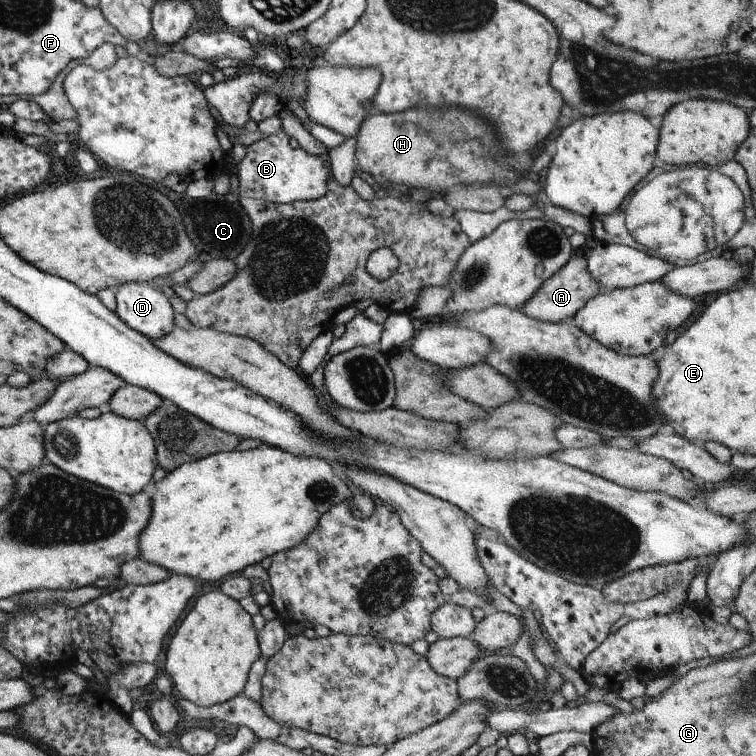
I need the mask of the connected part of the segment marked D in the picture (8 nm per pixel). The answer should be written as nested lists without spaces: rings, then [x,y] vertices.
[[[124,282],[115,288],[116,313],[130,328],[150,340],[166,336],[175,326],[170,300],[150,282]]]

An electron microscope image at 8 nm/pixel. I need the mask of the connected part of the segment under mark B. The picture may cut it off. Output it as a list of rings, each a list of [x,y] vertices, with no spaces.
[[[284,130],[278,134],[263,136],[258,142],[247,146],[246,156],[234,170],[239,180],[240,196],[271,203],[292,203],[318,200],[326,194],[330,177],[329,165],[318,156],[310,156],[302,148],[292,148],[290,137]]]

